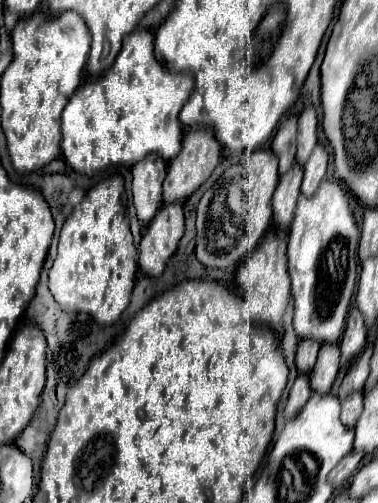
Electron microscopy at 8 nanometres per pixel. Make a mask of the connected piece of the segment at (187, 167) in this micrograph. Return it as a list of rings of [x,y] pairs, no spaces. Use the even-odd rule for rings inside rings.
[[[208,128],[190,130],[182,140],[180,154],[174,160],[170,160],[170,164],[168,164],[168,176],[164,180],[164,196],[162,196],[164,204],[184,202],[190,194],[194,194],[210,178],[210,174],[218,166],[220,152],[222,152],[222,146],[216,140],[212,130],[208,130]]]

